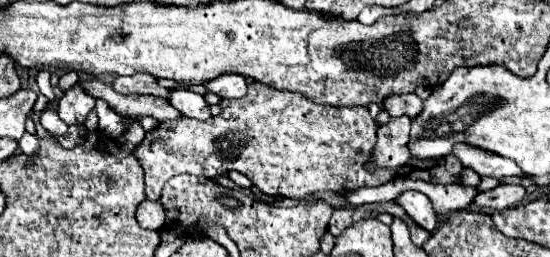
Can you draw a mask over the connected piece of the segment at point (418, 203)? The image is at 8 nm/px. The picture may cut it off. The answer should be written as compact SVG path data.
M407 190L401 196L397 196L395 202L425 230L431 232L437 226L437 214L431 206L431 200L425 194L415 192L415 190Z

